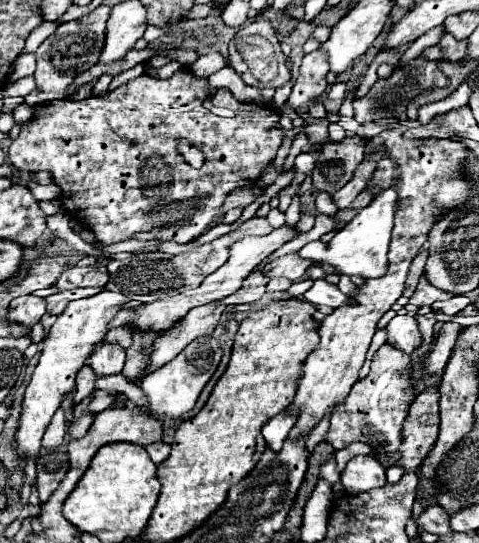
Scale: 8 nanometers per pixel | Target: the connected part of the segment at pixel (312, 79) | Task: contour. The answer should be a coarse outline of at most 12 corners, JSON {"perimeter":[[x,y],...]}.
{"perimeter":[[324,53],[304,55],[286,105],[320,97],[328,87]]}

